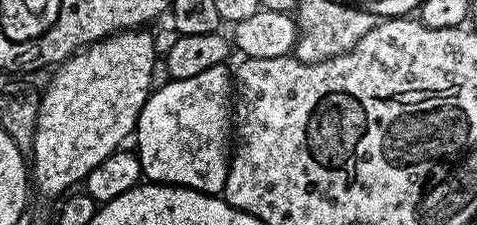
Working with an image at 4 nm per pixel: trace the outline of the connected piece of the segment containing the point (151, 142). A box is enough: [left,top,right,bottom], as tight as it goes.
[135,66,235,196]

